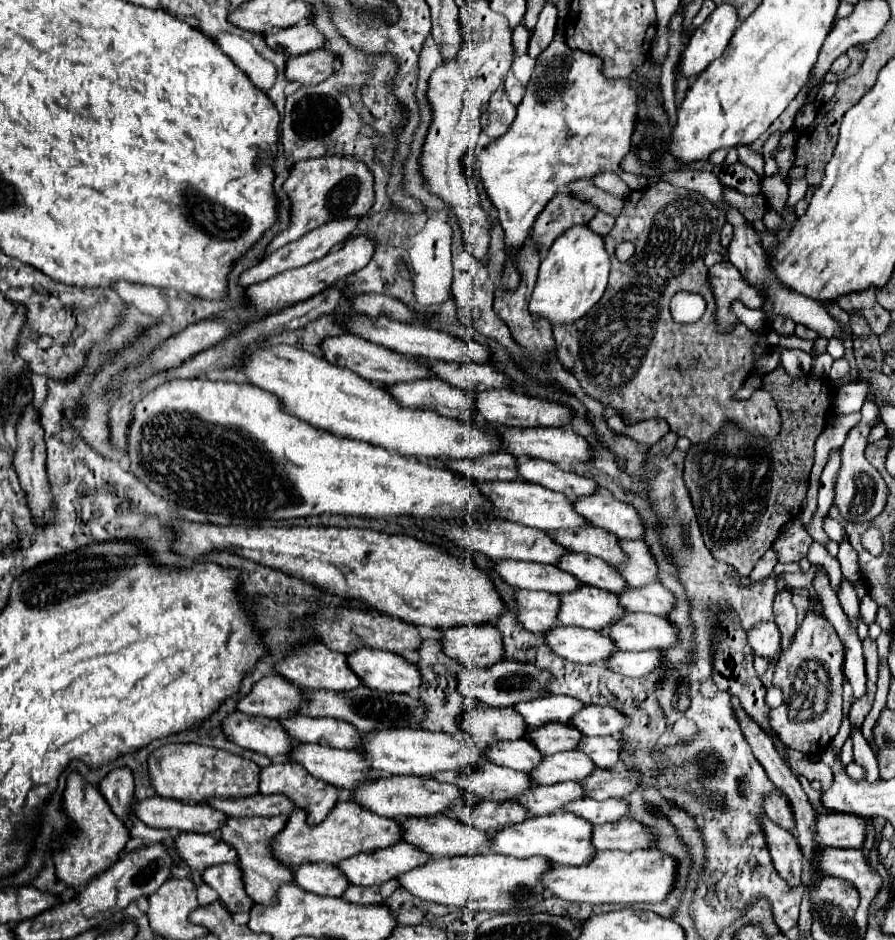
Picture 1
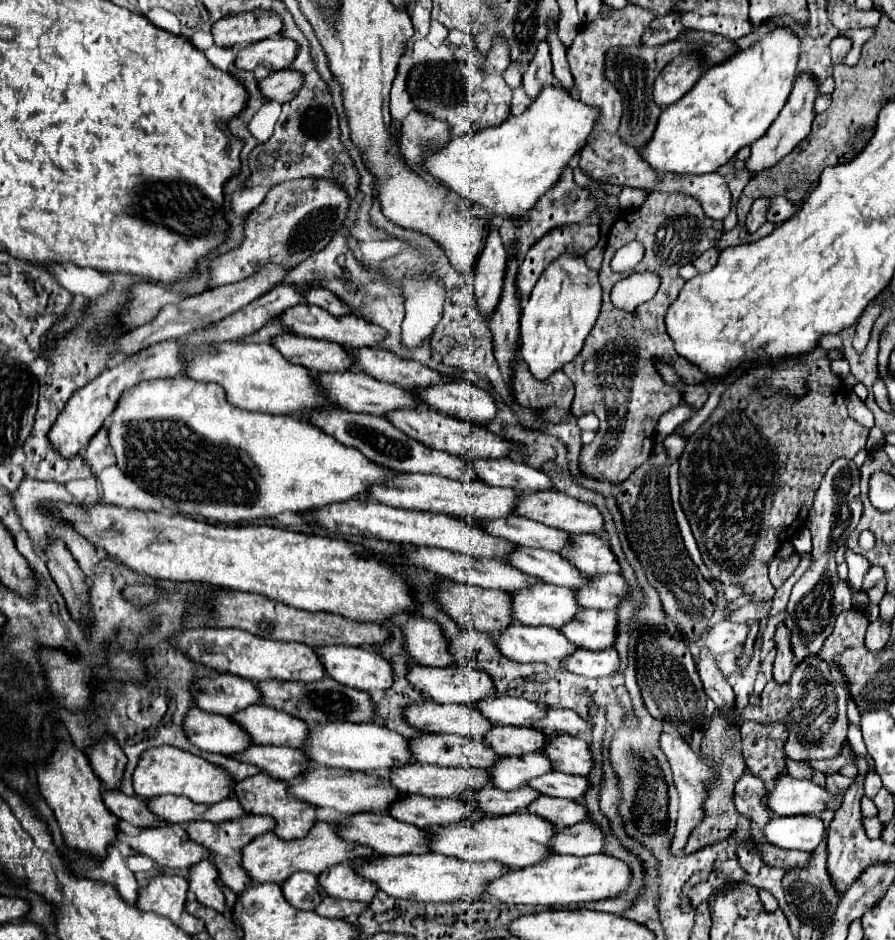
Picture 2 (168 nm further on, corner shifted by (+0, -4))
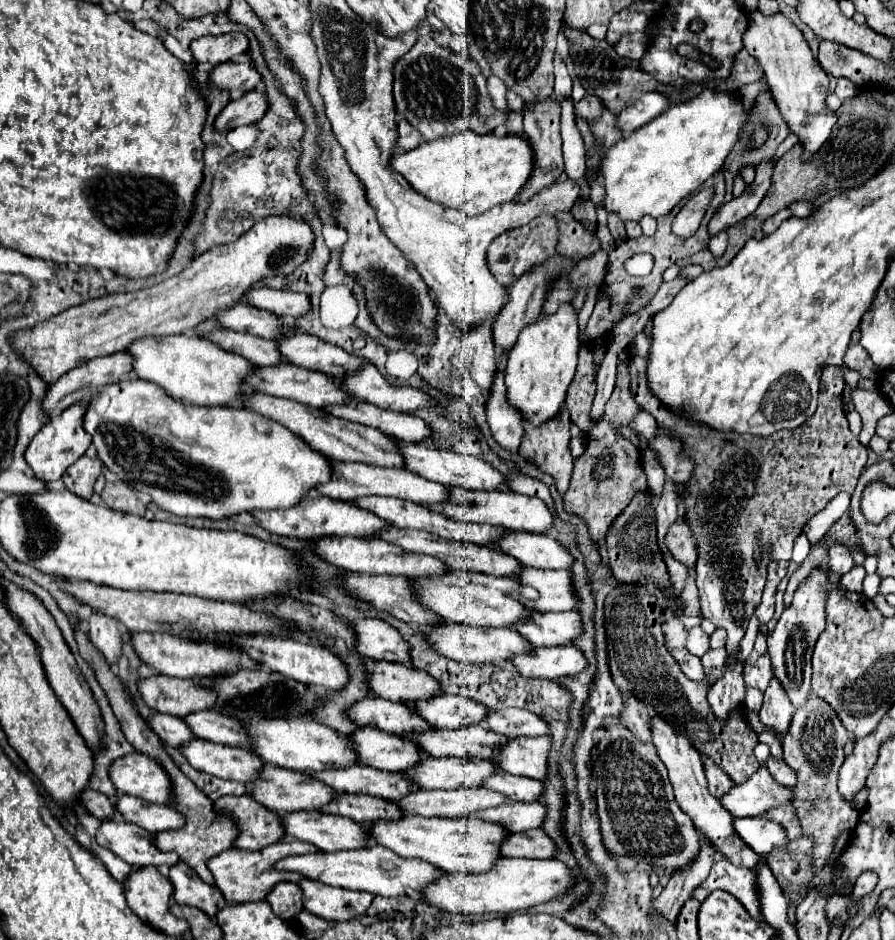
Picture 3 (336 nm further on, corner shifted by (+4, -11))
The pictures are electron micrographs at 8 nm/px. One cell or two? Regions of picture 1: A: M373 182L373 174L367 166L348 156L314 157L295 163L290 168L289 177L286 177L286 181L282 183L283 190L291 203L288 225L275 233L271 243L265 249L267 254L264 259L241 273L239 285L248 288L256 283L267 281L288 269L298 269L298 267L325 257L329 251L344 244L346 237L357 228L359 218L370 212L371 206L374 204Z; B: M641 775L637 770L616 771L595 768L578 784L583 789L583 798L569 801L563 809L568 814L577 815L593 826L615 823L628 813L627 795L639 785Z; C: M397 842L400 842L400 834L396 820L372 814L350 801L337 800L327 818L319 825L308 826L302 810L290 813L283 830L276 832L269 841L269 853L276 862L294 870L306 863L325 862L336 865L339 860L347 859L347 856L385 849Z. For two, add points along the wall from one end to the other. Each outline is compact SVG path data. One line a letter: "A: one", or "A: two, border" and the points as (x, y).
A: two, border (358, 218), (340, 217), (337, 220), (329, 221), (267, 254)
B: two, border (583, 796), (598, 799), (619, 798), (625, 800)
C: one

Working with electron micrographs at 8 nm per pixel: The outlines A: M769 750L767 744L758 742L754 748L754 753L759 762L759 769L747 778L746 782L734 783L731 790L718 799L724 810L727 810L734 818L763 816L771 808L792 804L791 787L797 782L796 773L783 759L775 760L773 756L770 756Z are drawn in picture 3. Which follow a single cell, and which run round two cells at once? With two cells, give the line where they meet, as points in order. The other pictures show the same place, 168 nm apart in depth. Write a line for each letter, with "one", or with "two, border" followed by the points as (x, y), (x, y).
A: two, border (769, 754), (763, 765), (768, 773), (776, 783), (790, 787)

